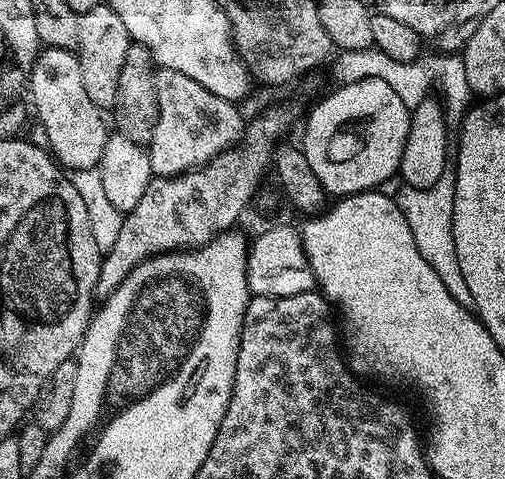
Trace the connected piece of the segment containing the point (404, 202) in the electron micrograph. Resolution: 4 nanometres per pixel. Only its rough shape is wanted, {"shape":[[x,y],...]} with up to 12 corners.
{"shape":[[455,173],[397,203],[421,258],[471,308],[453,246]]}

